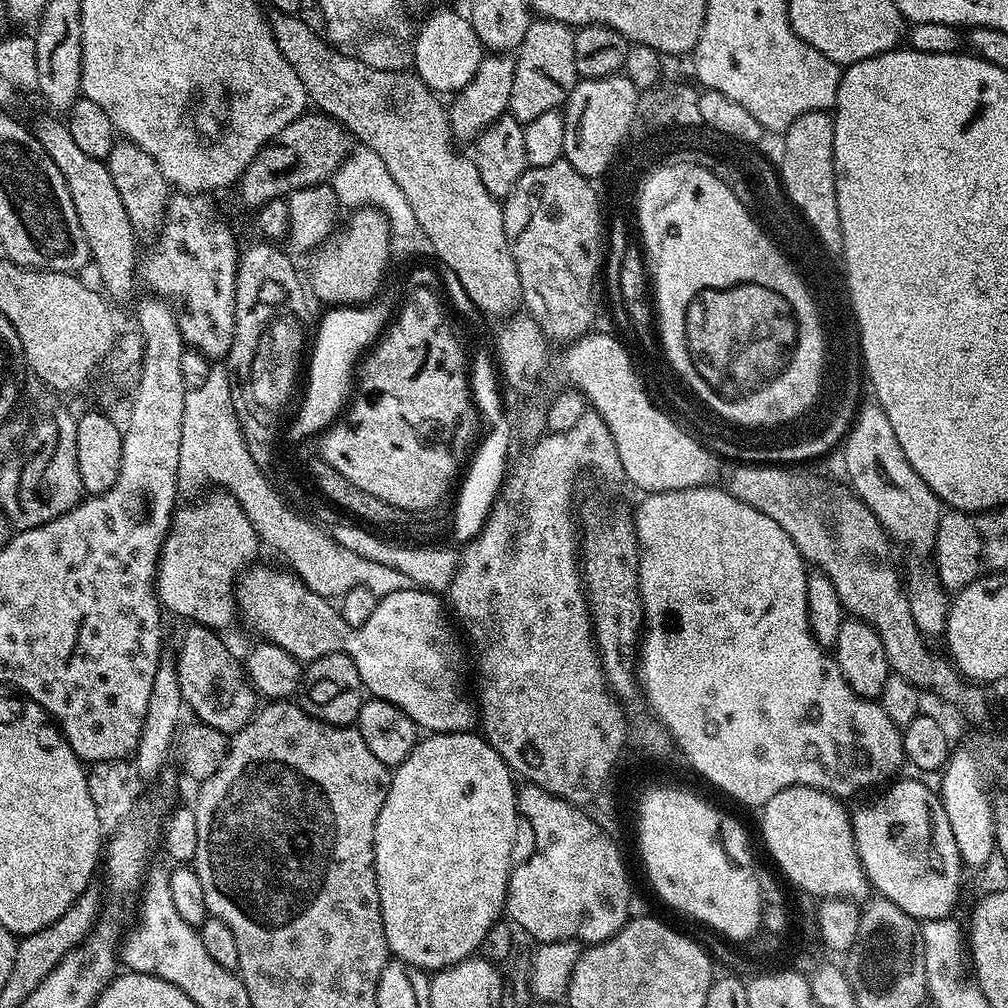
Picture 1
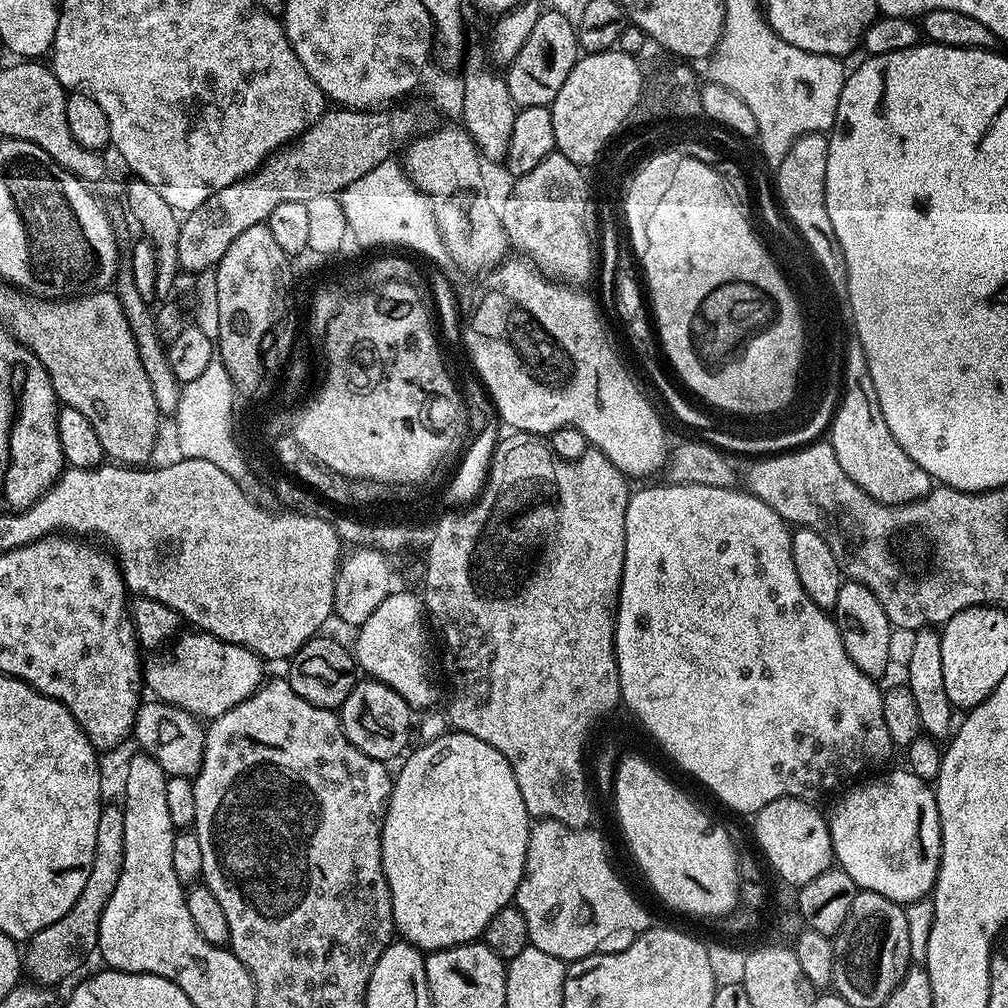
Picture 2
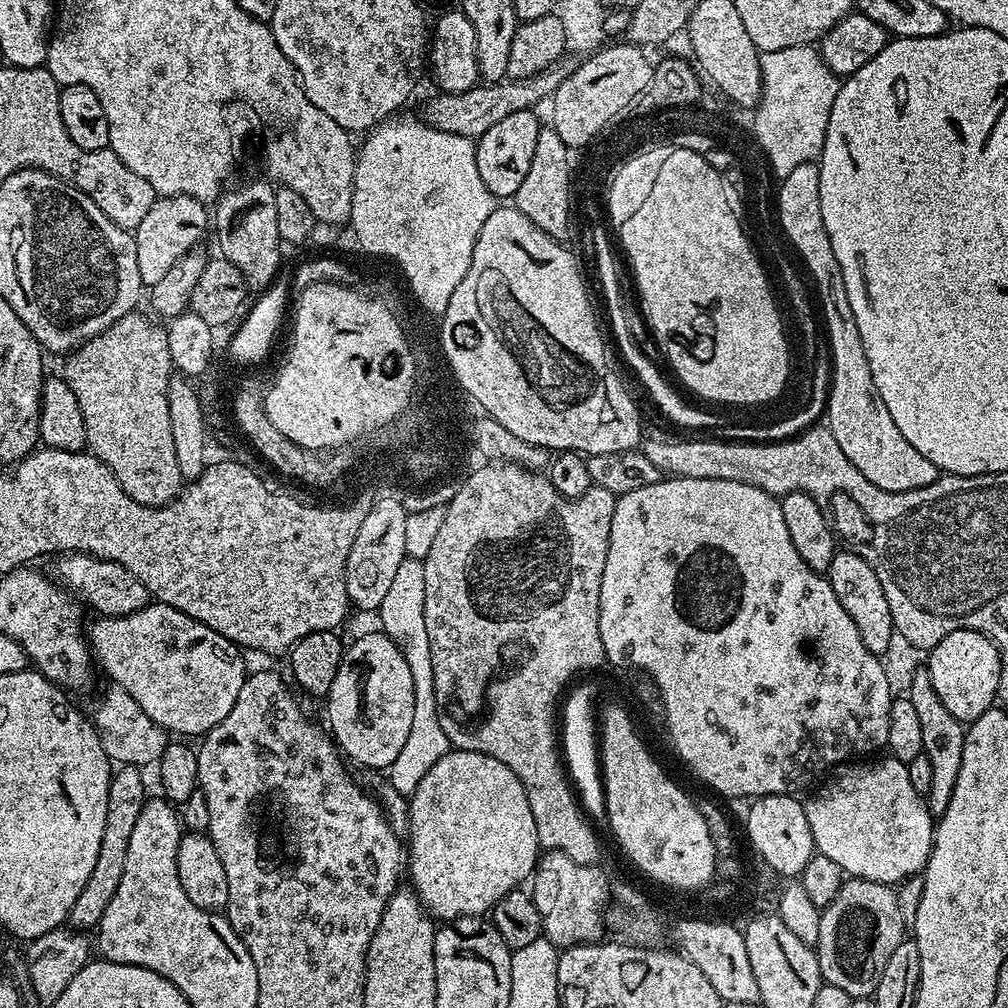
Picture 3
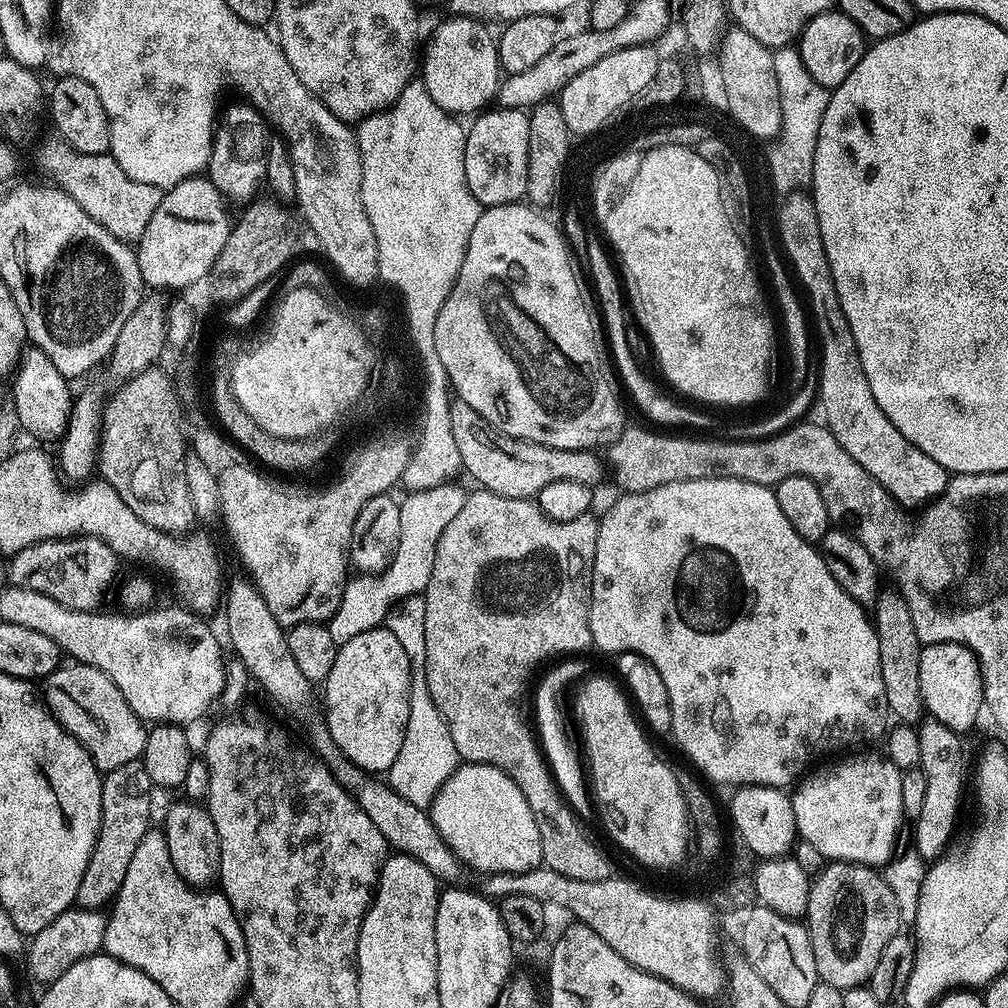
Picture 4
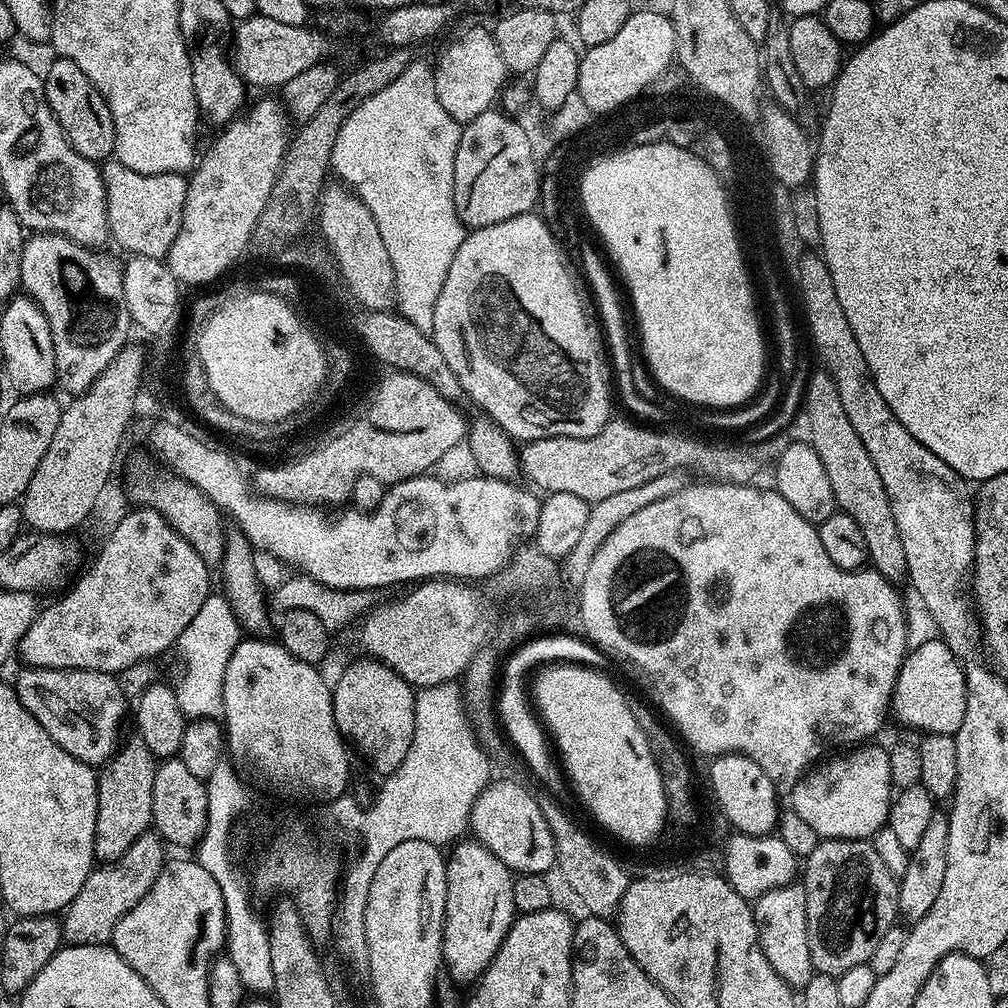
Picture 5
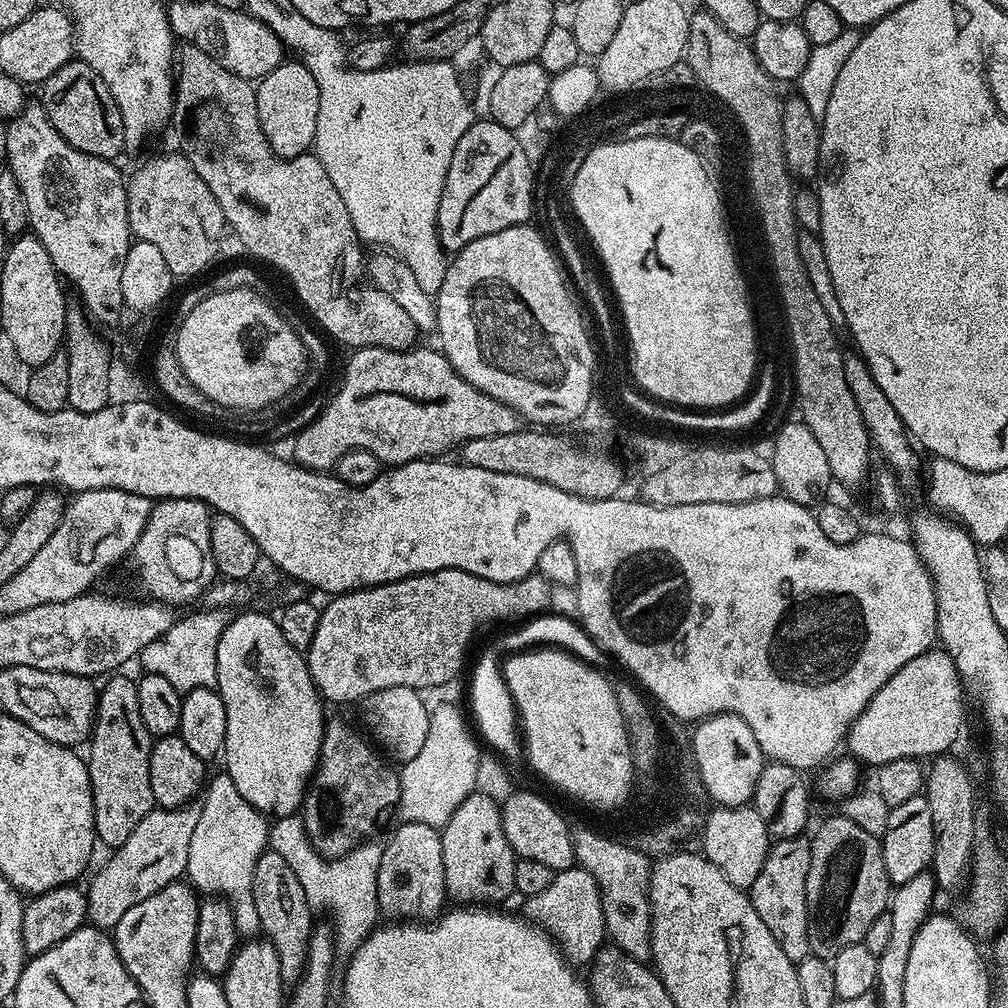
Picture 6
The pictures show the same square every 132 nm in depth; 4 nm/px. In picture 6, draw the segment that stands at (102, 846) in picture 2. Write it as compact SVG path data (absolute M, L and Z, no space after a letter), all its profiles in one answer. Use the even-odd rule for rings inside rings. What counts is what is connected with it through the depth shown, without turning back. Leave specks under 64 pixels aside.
M112 674L103 681L96 698L96 720L92 723L90 743L87 745L86 763L90 774L92 801L94 802L94 822L96 838L108 850L115 850L134 834L134 826L150 814L156 804L154 794L150 790L150 754L154 738L146 730L146 722L142 722L142 714L138 710L137 681L124 674Z

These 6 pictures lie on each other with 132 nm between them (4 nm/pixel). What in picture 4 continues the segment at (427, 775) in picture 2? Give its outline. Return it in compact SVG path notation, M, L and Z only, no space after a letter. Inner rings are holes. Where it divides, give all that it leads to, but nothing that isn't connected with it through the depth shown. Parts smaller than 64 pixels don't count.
M461 763L444 784L430 815L438 834L456 852L465 865L485 872L525 872L541 867L542 838L530 806L502 770L485 764Z

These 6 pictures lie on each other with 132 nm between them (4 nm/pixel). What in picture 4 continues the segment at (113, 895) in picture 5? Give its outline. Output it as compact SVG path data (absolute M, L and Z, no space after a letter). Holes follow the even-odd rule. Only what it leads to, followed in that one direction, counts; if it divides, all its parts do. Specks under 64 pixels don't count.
M73 906L66 909L50 926L38 930L26 944L26 955L28 954L28 968L36 980L41 980L41 985L47 986L53 980L58 979L74 962L78 962L87 956L97 955L104 947L104 935L108 917L103 911L95 908L82 908Z

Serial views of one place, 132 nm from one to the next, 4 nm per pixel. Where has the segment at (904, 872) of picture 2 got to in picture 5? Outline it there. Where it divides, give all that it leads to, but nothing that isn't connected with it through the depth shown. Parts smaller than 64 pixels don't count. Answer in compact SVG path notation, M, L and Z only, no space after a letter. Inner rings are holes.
M864 742L859 746L849 747L836 754L841 754L841 756L817 763L815 767L805 772L795 784L791 785L791 811L796 812L798 818L805 820L821 838L826 840L867 840L887 825L888 811L894 795L894 785L890 778L890 758L887 747L879 748L878 745L872 743L876 742Z

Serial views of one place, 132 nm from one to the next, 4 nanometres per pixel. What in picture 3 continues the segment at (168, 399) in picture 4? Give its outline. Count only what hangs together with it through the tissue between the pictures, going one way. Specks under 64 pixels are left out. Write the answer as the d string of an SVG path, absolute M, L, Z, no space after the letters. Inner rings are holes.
M140 310L114 322L102 334L90 338L81 348L67 357L62 369L64 380L78 398L78 410L86 422L87 451L98 457L118 478L122 490L134 502L151 508L169 504L180 495L182 477L178 457L174 454L174 437L170 431L170 402L166 398L168 378L174 369L167 345L167 327L163 323L151 324Z

